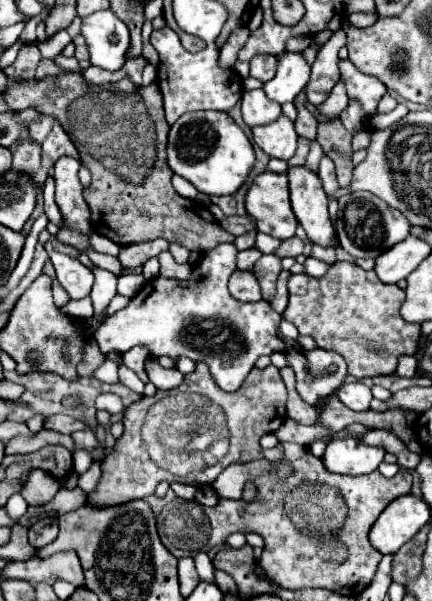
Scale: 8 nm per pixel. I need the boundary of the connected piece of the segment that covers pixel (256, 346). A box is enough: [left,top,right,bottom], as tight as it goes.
[94,243,346,405]

